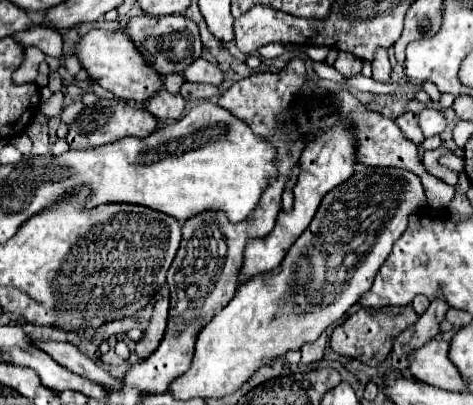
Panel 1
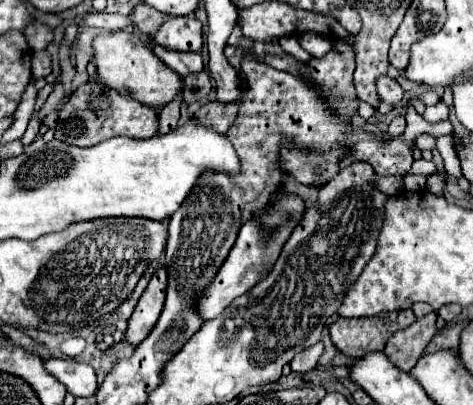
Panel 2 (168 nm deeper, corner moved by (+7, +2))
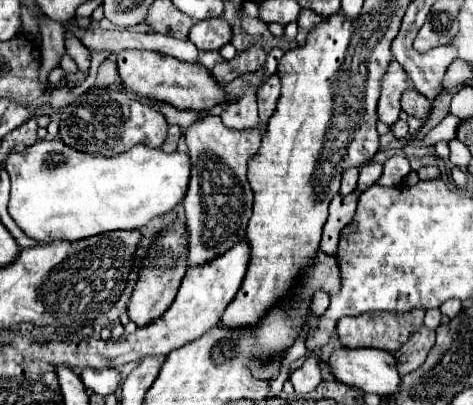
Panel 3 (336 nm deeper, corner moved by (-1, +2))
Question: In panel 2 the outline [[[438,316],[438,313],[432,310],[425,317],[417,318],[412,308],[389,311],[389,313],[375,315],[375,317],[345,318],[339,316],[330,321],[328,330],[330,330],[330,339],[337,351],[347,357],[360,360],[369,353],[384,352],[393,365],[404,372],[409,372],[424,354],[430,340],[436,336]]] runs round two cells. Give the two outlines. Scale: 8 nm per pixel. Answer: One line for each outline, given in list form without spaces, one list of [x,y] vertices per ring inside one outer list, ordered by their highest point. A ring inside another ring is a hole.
[[[412,308],[389,311],[389,313],[375,315],[375,317],[345,318],[339,316],[330,321],[328,330],[330,330],[330,339],[337,351],[351,359],[360,360],[369,353],[383,352],[388,338],[392,337],[395,331],[410,326],[416,319]]]
[[[432,310],[425,317],[417,318],[410,326],[395,331],[384,346],[384,355],[393,365],[409,372],[424,354],[430,340],[436,336],[438,316],[438,313]]]

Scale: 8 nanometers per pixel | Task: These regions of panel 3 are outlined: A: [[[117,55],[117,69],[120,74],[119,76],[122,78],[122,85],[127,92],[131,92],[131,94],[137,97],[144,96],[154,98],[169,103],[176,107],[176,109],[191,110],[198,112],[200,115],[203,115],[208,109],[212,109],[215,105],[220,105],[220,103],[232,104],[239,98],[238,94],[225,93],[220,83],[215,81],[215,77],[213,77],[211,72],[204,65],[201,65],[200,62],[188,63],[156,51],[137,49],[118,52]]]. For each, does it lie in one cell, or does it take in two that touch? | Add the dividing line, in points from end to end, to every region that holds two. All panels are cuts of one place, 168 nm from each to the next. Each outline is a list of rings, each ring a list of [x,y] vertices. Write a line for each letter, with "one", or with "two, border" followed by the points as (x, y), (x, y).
A: one

